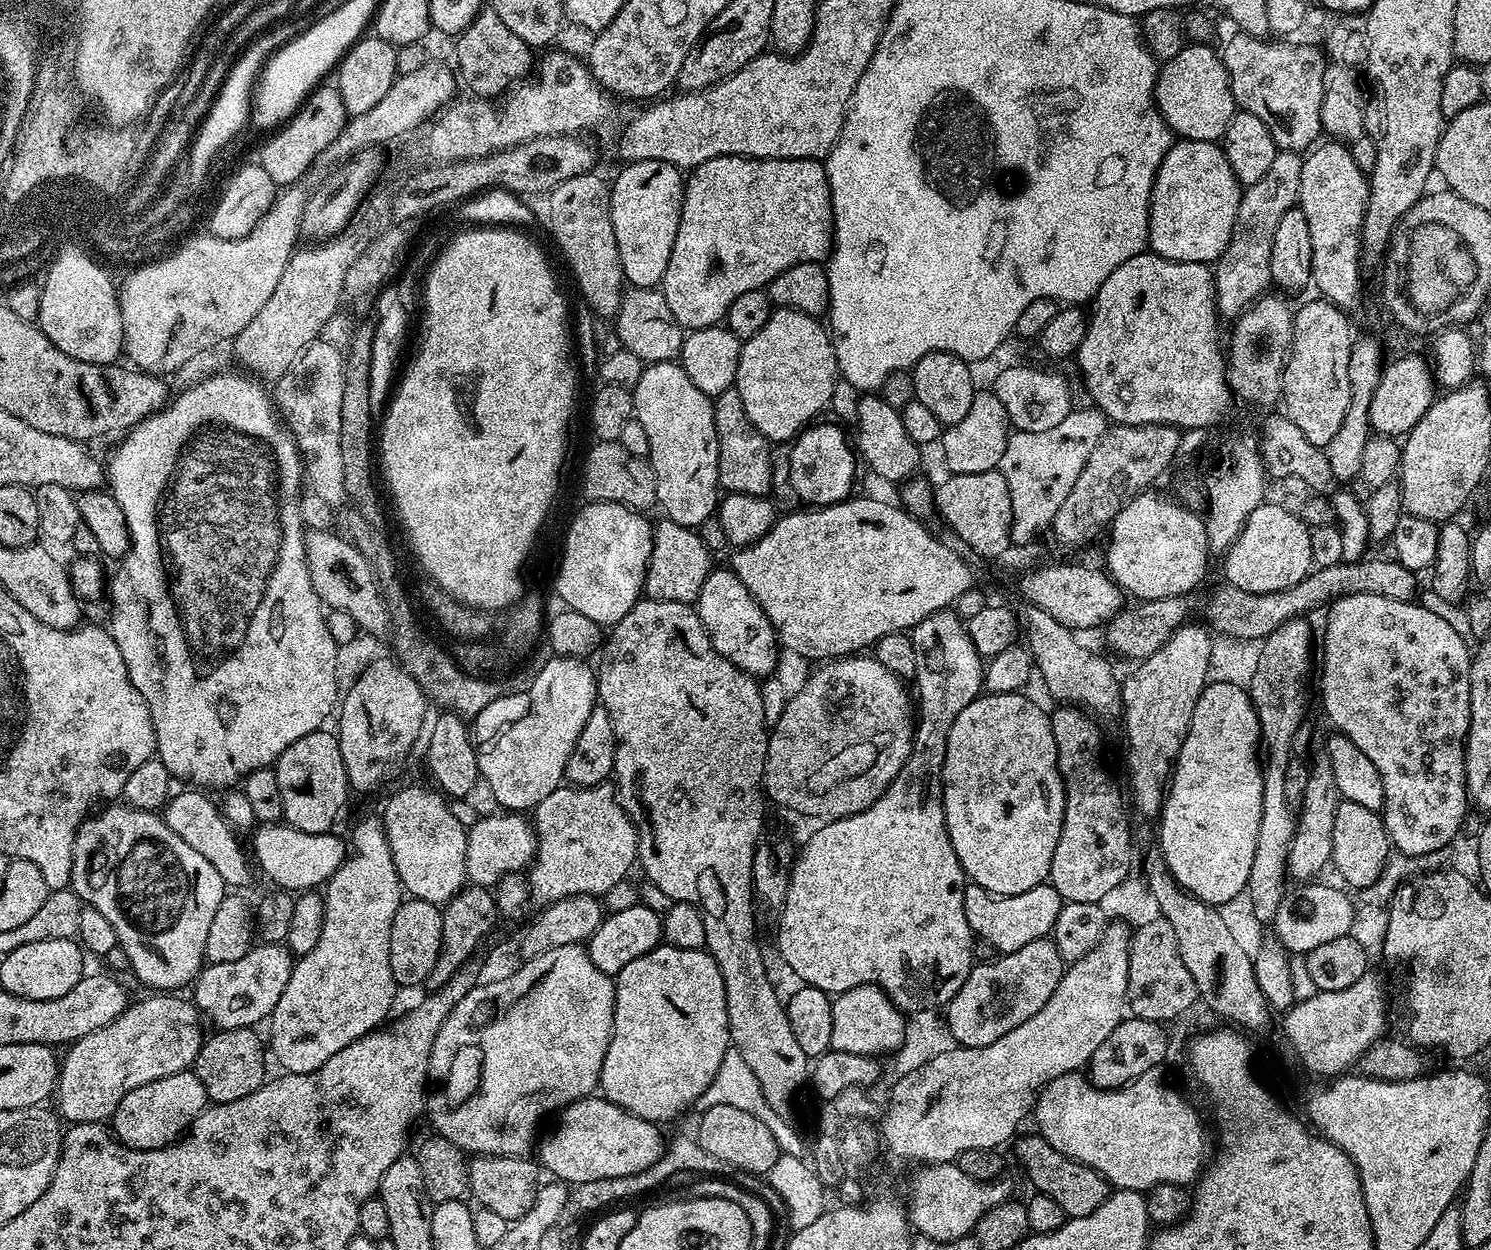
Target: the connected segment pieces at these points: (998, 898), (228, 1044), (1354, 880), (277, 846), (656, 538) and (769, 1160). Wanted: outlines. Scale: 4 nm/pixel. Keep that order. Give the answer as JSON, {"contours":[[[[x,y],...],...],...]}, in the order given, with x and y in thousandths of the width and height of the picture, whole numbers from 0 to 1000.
{"contours":[[[[703,706],[693,709],[693,712],[677,717],[662,714],[653,706],[650,706],[647,712],[647,727],[651,744],[655,750],[664,754],[671,763],[685,760],[685,757],[691,754],[705,750],[707,738],[710,738],[711,726],[714,722],[710,712],[707,712]]],[[[152,822],[145,824],[137,831],[137,836],[133,840],[133,846],[130,852],[130,857],[133,866],[138,872],[140,881],[144,883],[152,882],[160,882],[160,878],[165,878],[165,875],[170,875],[178,866],[177,861],[177,845],[178,848],[178,838],[174,836],[174,829],[169,822]]],[[[899,639],[895,651],[895,670],[893,671],[893,694],[902,704],[905,711],[917,712],[920,707],[924,706],[927,696],[931,691],[932,673],[926,650],[916,648],[911,642]]],[[[192,658],[174,659],[172,663],[169,669],[169,678],[168,675],[171,694],[174,697],[175,694],[178,702],[183,704],[186,711],[194,715],[204,715],[212,712],[212,710],[214,711],[228,695],[232,684],[231,673],[230,675],[223,664],[208,667]]],[[[447,414],[443,417],[443,419],[439,420],[437,426],[437,442],[432,463],[431,476],[436,480],[466,484],[471,475],[471,466],[474,466],[479,454],[478,442],[471,435],[467,423],[461,422]]],[[[476,885],[476,888],[469,890],[468,895],[469,900],[465,905],[465,910],[471,920],[479,923],[479,926],[484,926],[486,932],[494,934],[494,938],[512,941],[524,923],[514,898],[506,894],[506,891],[500,891],[500,888],[495,888],[495,885]]]]}

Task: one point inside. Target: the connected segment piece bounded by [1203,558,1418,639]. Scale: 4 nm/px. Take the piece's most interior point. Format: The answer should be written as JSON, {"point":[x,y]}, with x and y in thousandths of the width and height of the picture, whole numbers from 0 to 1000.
{"point":[825,489]}

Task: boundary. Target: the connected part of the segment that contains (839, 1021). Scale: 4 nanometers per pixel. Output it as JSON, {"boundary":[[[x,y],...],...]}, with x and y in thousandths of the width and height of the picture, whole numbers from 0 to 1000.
{"boundary":[[[588,787],[573,789],[563,794],[558,801],[559,824],[557,827],[557,841],[579,845],[592,846],[592,842],[600,842],[608,827],[608,813]]]}

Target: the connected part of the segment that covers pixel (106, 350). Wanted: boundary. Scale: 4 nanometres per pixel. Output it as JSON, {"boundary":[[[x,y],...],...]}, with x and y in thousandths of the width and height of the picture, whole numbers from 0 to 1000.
{"boundary":[[[46,198],[40,205],[40,202],[33,210],[28,224],[25,254],[27,265],[32,267],[34,274],[39,277],[39,280],[47,283],[47,286],[52,286],[55,290],[63,290],[64,291],[78,290],[83,280],[83,262],[78,228],[75,228],[72,216],[66,214],[55,199]]]}

